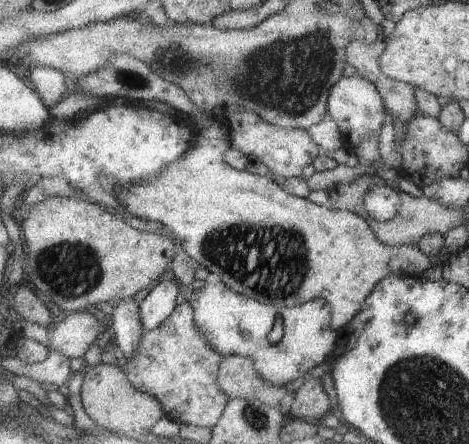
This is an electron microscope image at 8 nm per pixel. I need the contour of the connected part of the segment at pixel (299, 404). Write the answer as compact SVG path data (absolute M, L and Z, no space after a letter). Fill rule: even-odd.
M311 376L297 386L289 411L299 420L319 423L331 412L329 402L323 382Z

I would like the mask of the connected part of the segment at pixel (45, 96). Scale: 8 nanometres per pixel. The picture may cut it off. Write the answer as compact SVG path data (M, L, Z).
M38 66L28 73L35 90L48 108L53 108L70 94L71 87L66 74L48 66Z

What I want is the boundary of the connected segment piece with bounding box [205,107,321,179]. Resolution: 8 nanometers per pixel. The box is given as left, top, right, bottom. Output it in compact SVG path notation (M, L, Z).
M218 107L206 112L207 125L216 124L219 128L227 128L228 147L239 148L250 160L259 160L278 178L304 177L303 170L307 164L315 162L321 153L321 147L311 138L307 129L286 129L263 120L251 112L238 112L233 109Z

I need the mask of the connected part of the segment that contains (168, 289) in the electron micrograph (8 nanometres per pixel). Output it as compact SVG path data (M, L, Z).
M172 279L163 280L140 302L141 322L145 331L159 328L171 318L178 307L175 298L179 296L179 282Z

